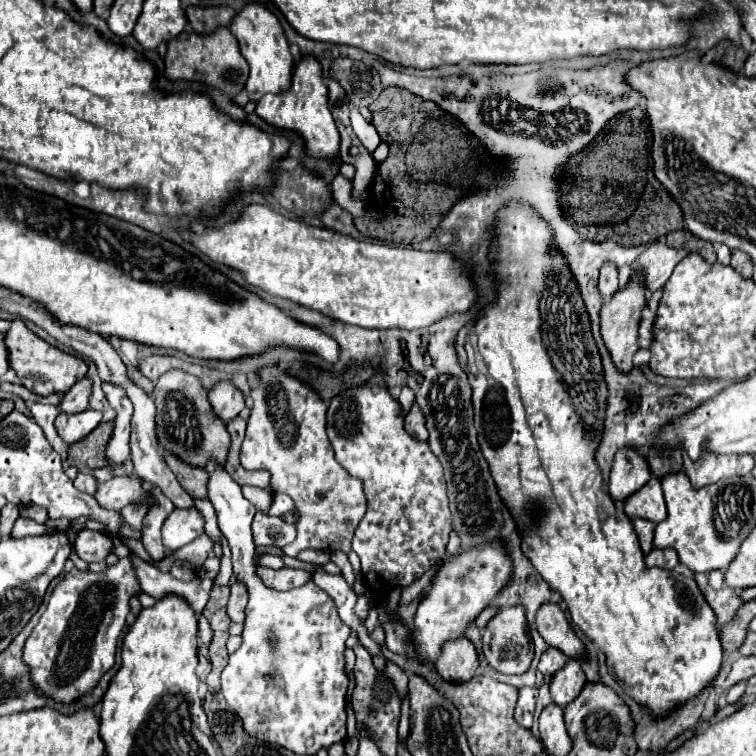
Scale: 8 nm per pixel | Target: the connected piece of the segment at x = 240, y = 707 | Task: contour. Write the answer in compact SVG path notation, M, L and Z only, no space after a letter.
M208 462L206 472L210 474L208 480L208 498L216 508L218 526L226 536L230 550L232 550L232 566L234 576L246 584L248 588L248 606L246 606L246 622L242 632L242 646L230 654L228 666L222 672L222 694L230 708L242 718L244 730L264 742L280 744L296 754L316 754L318 748L330 746L334 742L346 740L346 710L344 698L348 688L346 676L346 662L344 662L344 642L350 636L350 628L338 618L334 600L320 590L314 582L308 582L300 588L278 592L268 586L256 576L256 562L254 562L254 542L250 524L256 514L256 508L242 496L240 486L230 478L230 474L214 462Z

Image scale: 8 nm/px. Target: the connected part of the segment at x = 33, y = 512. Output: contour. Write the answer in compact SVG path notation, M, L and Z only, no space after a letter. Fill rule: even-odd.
M24 506L22 510L20 510L20 516L24 516L24 518L30 518L30 520L34 520L34 522L38 522L38 524L44 524L46 522L46 510L42 508L42 506Z

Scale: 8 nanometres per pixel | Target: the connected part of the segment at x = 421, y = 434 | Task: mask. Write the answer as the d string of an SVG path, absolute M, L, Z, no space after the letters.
M416 404L412 406L412 410L404 418L406 418L404 420L406 422L406 432L412 434L412 438L416 438L416 440L428 442L428 430L424 426L424 416L422 416L422 412L420 412L420 408Z

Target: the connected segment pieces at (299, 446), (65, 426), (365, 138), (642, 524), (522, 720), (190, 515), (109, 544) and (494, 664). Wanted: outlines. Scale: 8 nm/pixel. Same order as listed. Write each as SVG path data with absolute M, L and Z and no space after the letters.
M278 366L260 368L258 376L262 378L262 382L256 390L252 390L254 408L246 426L246 438L242 444L240 462L246 470L268 468L272 474L270 488L274 492L286 492L294 500L294 506L298 512L298 522L296 522L298 536L292 544L284 548L284 554L296 556L300 550L306 550L306 548L350 554L356 524L360 524L366 512L366 498L362 492L362 482L358 478L350 478L348 472L334 458L334 450L328 442L326 429L326 403L318 398L318 394L310 386L294 380L292 376L286 374L286 370Z
M84 410L76 416L60 414L56 418L56 432L66 444L76 444L82 438L86 438L102 420L102 414L96 410Z
M356 108L350 110L350 122L352 122L354 134L358 136L358 140L364 144L364 148L372 155L374 150L376 150L376 146L380 144L380 136L378 136L378 132L374 130L374 126L368 124Z
M634 518L634 520L632 520L632 526L634 526L636 534L638 534L642 552L648 554L648 552L652 550L652 546L654 546L652 540L654 540L654 526L656 526L656 524L652 524L652 522L648 522L648 520L642 520L642 518Z
M528 686L520 688L520 698L518 698L514 718L524 728L532 726L532 716L534 716L534 708L536 708L536 696L538 696L538 688L528 688Z
M196 508L192 510L174 510L162 526L162 544L176 552L194 538L204 534L204 520Z
M80 530L74 540L74 552L84 562L104 562L106 556L112 552L114 542L104 534L96 530Z
M520 606L502 608L482 632L482 654L488 666L500 674L524 674L534 658L534 646L528 634L526 612Z

